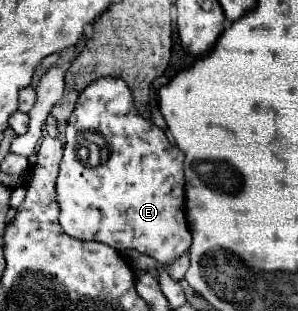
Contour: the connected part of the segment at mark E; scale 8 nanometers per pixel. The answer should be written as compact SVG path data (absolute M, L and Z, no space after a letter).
M102 77L90 83L78 97L76 109L66 131L64 157L56 179L60 225L82 241L100 241L118 251L136 249L150 255L162 265L172 265L192 243L188 221L184 215L184 155L168 141L164 131L152 121L140 117L134 107L132 93L126 81Z

